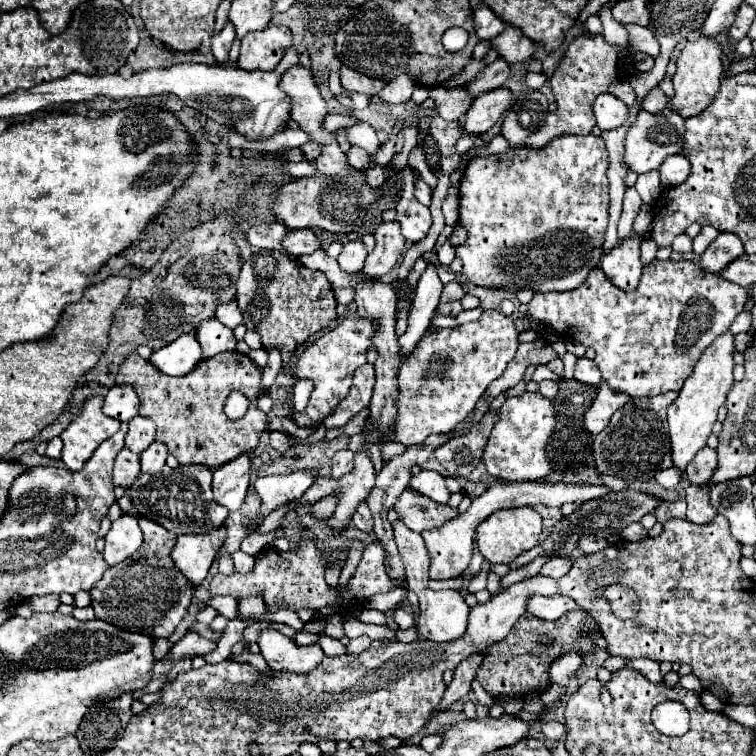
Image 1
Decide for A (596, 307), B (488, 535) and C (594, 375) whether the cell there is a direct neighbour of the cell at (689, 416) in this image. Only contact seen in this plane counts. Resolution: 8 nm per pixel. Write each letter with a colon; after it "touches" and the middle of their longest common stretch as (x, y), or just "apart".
A: touches (700, 356)
B: apart
C: apart

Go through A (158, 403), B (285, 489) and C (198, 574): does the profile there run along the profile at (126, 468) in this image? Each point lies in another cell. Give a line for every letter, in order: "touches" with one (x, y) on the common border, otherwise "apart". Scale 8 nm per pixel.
A: apart
B: apart
C: apart

